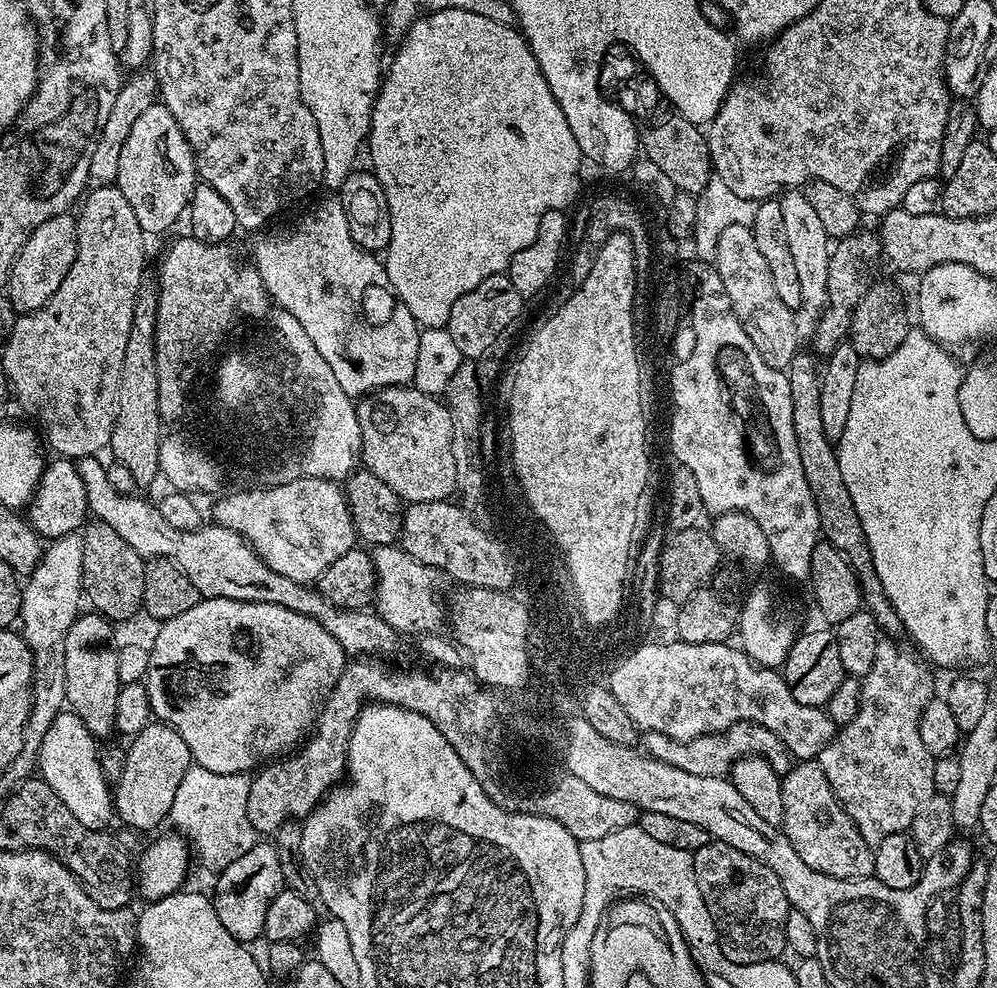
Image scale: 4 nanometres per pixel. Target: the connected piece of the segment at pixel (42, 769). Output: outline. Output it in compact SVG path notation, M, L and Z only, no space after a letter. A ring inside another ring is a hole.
M65 710L50 722L50 730L46 730L46 738L42 740L38 772L46 783L66 802L70 814L82 822L90 830L108 832L114 824L114 796L110 785L104 779L99 763L84 764L87 756L95 757L98 752L98 740L86 730L82 718Z

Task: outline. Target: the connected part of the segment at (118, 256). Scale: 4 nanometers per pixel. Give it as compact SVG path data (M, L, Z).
M115 186L93 188L83 197L79 208L76 216L78 254L74 258L74 266L70 266L70 274L62 278L62 286L54 290L54 298L50 298L46 306L17 315L12 330L4 340L2 375L8 379L11 395L16 395L17 402L37 420L35 423L47 447L52 447L60 458L96 456L111 445L118 382L122 378L122 358L126 358L126 342L130 342L134 306L145 279L146 233L142 226L138 226L138 217L130 202L126 202L126 194Z

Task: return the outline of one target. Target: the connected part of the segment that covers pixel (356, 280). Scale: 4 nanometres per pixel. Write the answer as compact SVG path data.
M339 199L324 200L293 228L262 237L252 256L269 297L275 303L277 300L283 311L298 318L302 330L306 330L310 342L314 342L318 354L326 358L330 370L334 370L334 378L338 378L338 386L342 386L347 396L360 398L377 388L404 386L413 379L422 329L410 310L396 299L383 263L373 253L355 244Z

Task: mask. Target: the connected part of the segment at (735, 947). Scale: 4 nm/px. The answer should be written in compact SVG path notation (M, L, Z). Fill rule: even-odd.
M713 839L693 853L692 861L695 882L718 928L722 954L738 965L781 959L787 951L786 919L791 904L774 870L760 859Z

